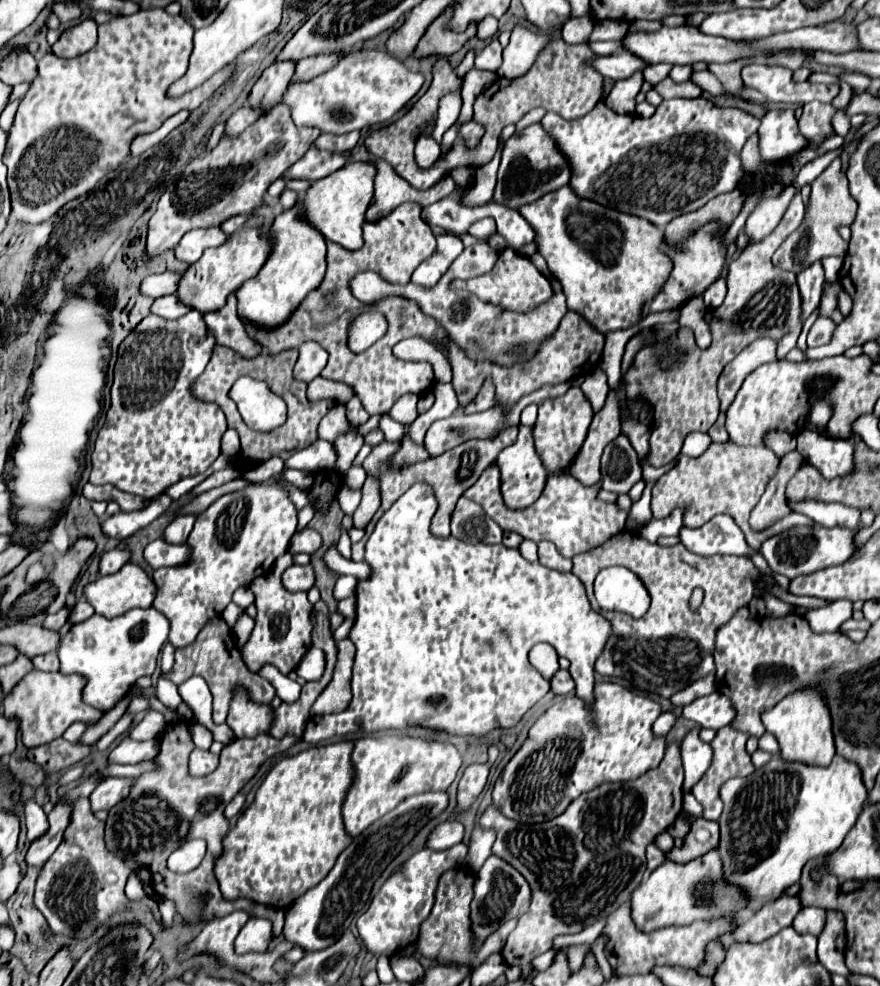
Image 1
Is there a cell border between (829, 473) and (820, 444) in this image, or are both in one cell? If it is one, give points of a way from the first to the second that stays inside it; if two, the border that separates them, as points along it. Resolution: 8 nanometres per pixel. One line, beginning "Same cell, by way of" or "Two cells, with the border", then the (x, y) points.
Same cell, by way of (833, 469)

